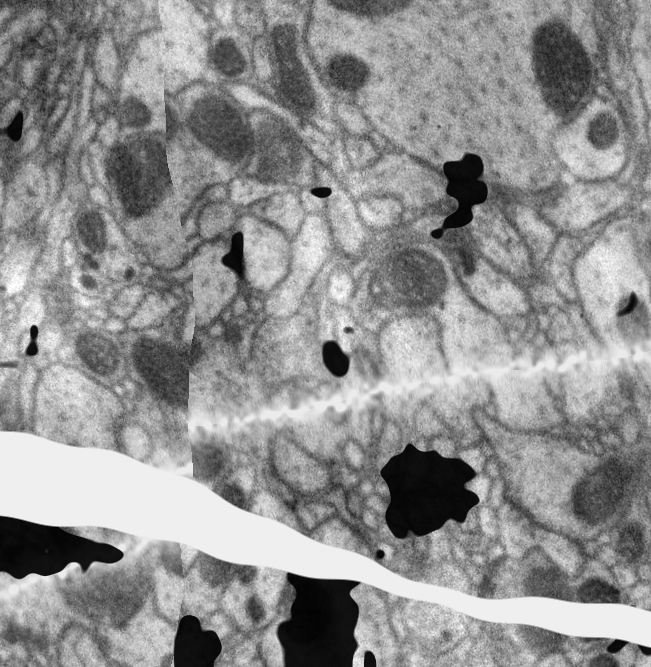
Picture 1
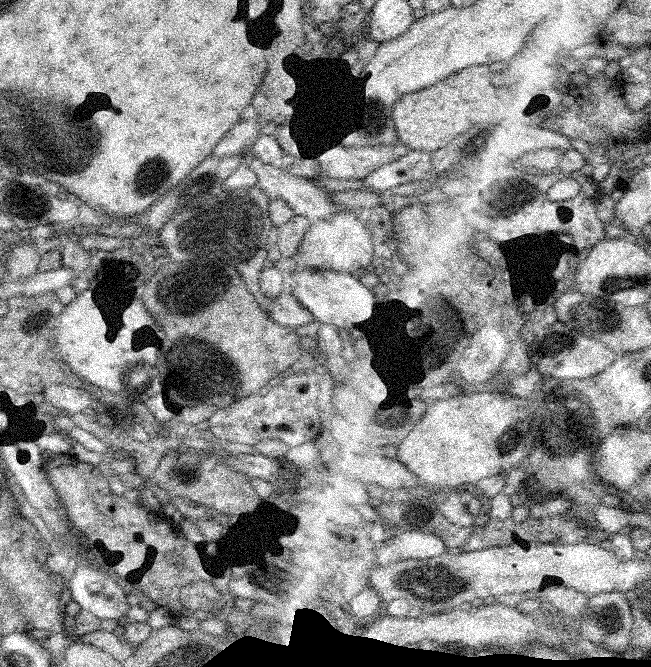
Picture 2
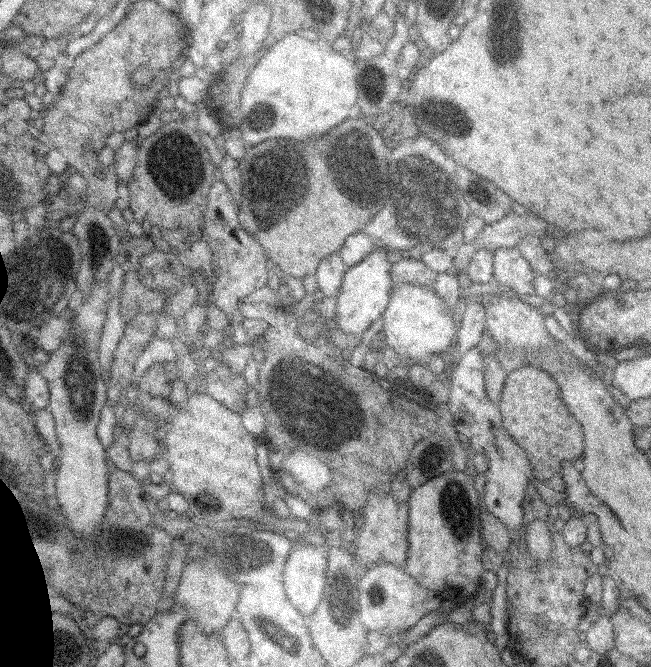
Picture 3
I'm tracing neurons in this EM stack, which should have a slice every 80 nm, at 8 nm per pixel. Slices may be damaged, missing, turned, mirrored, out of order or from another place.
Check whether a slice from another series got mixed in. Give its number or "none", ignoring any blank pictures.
none

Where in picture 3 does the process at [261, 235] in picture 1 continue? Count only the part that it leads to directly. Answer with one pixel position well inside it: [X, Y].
[418, 325]

